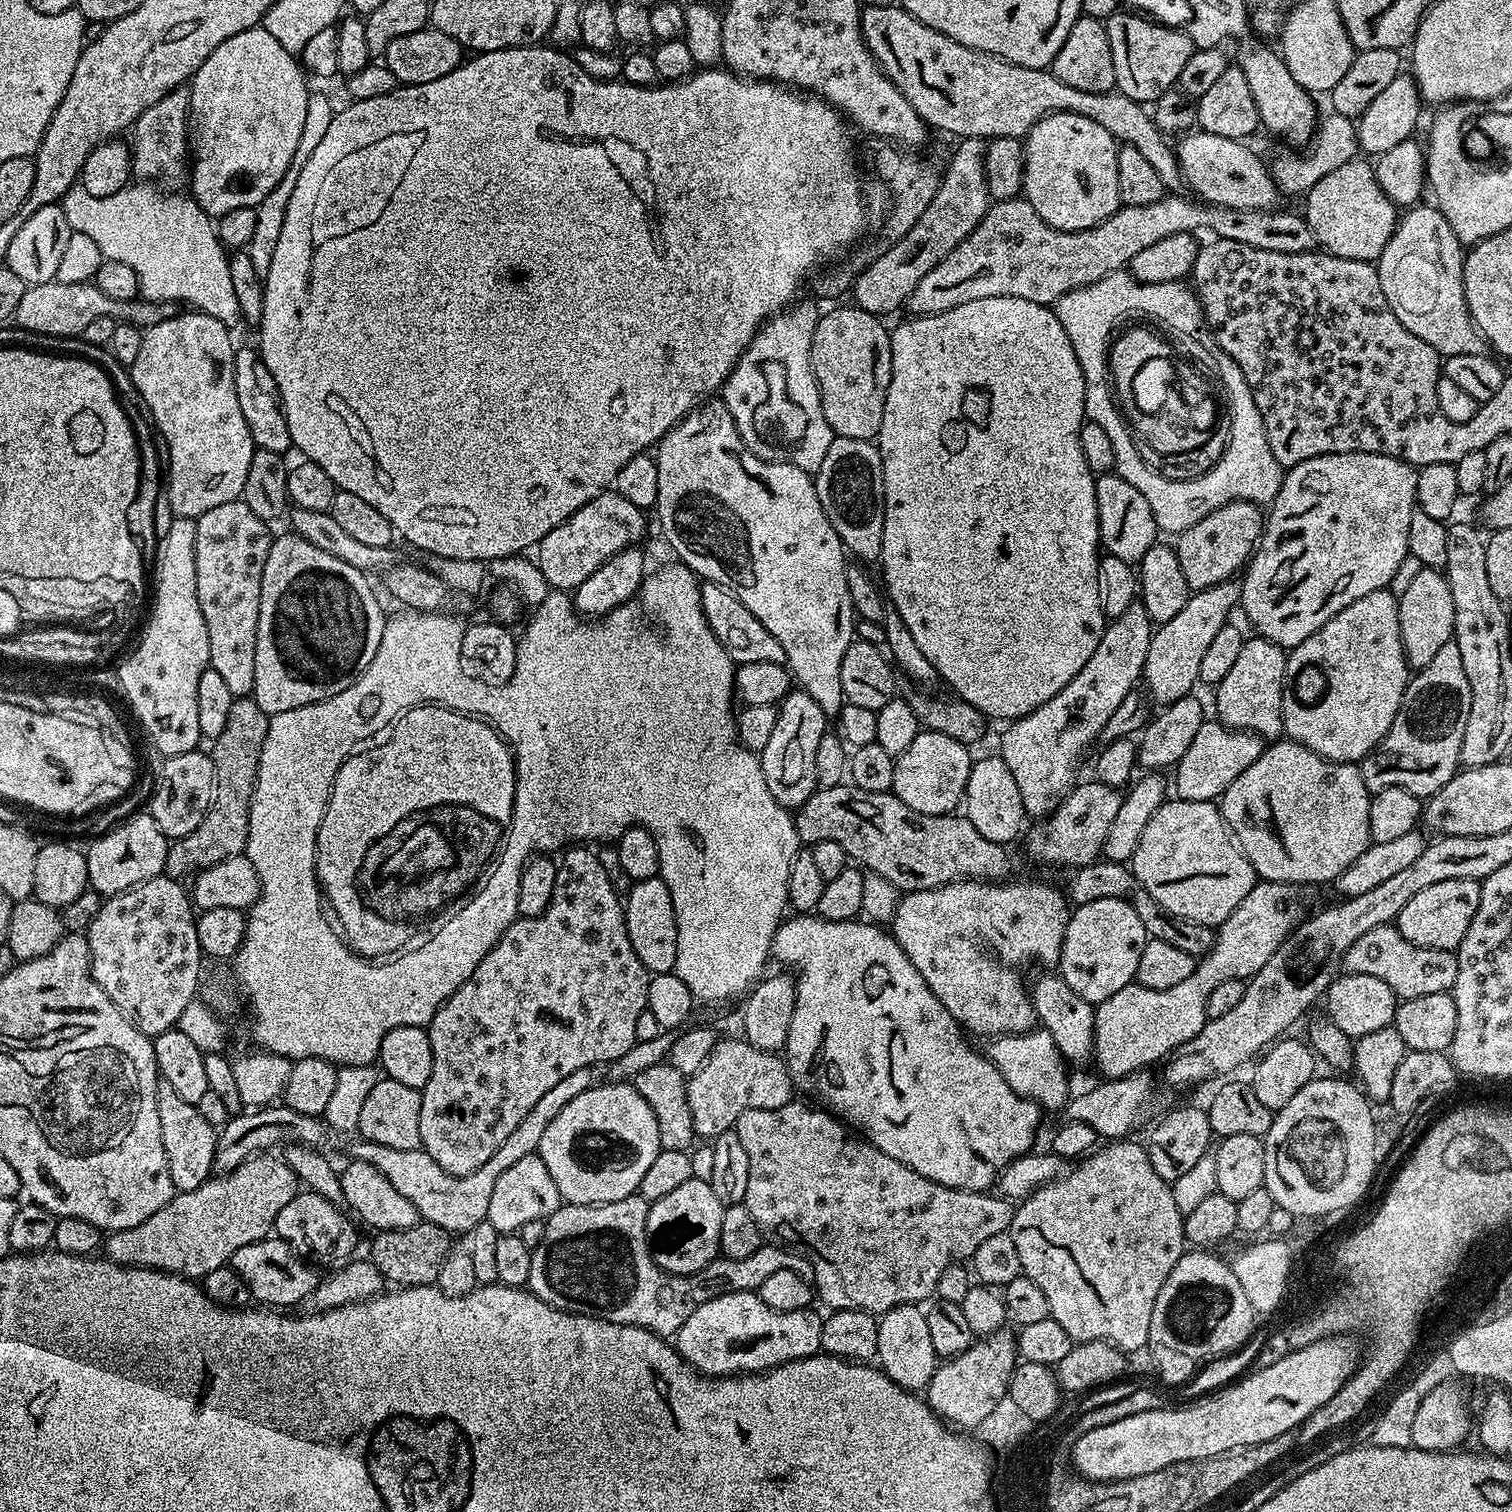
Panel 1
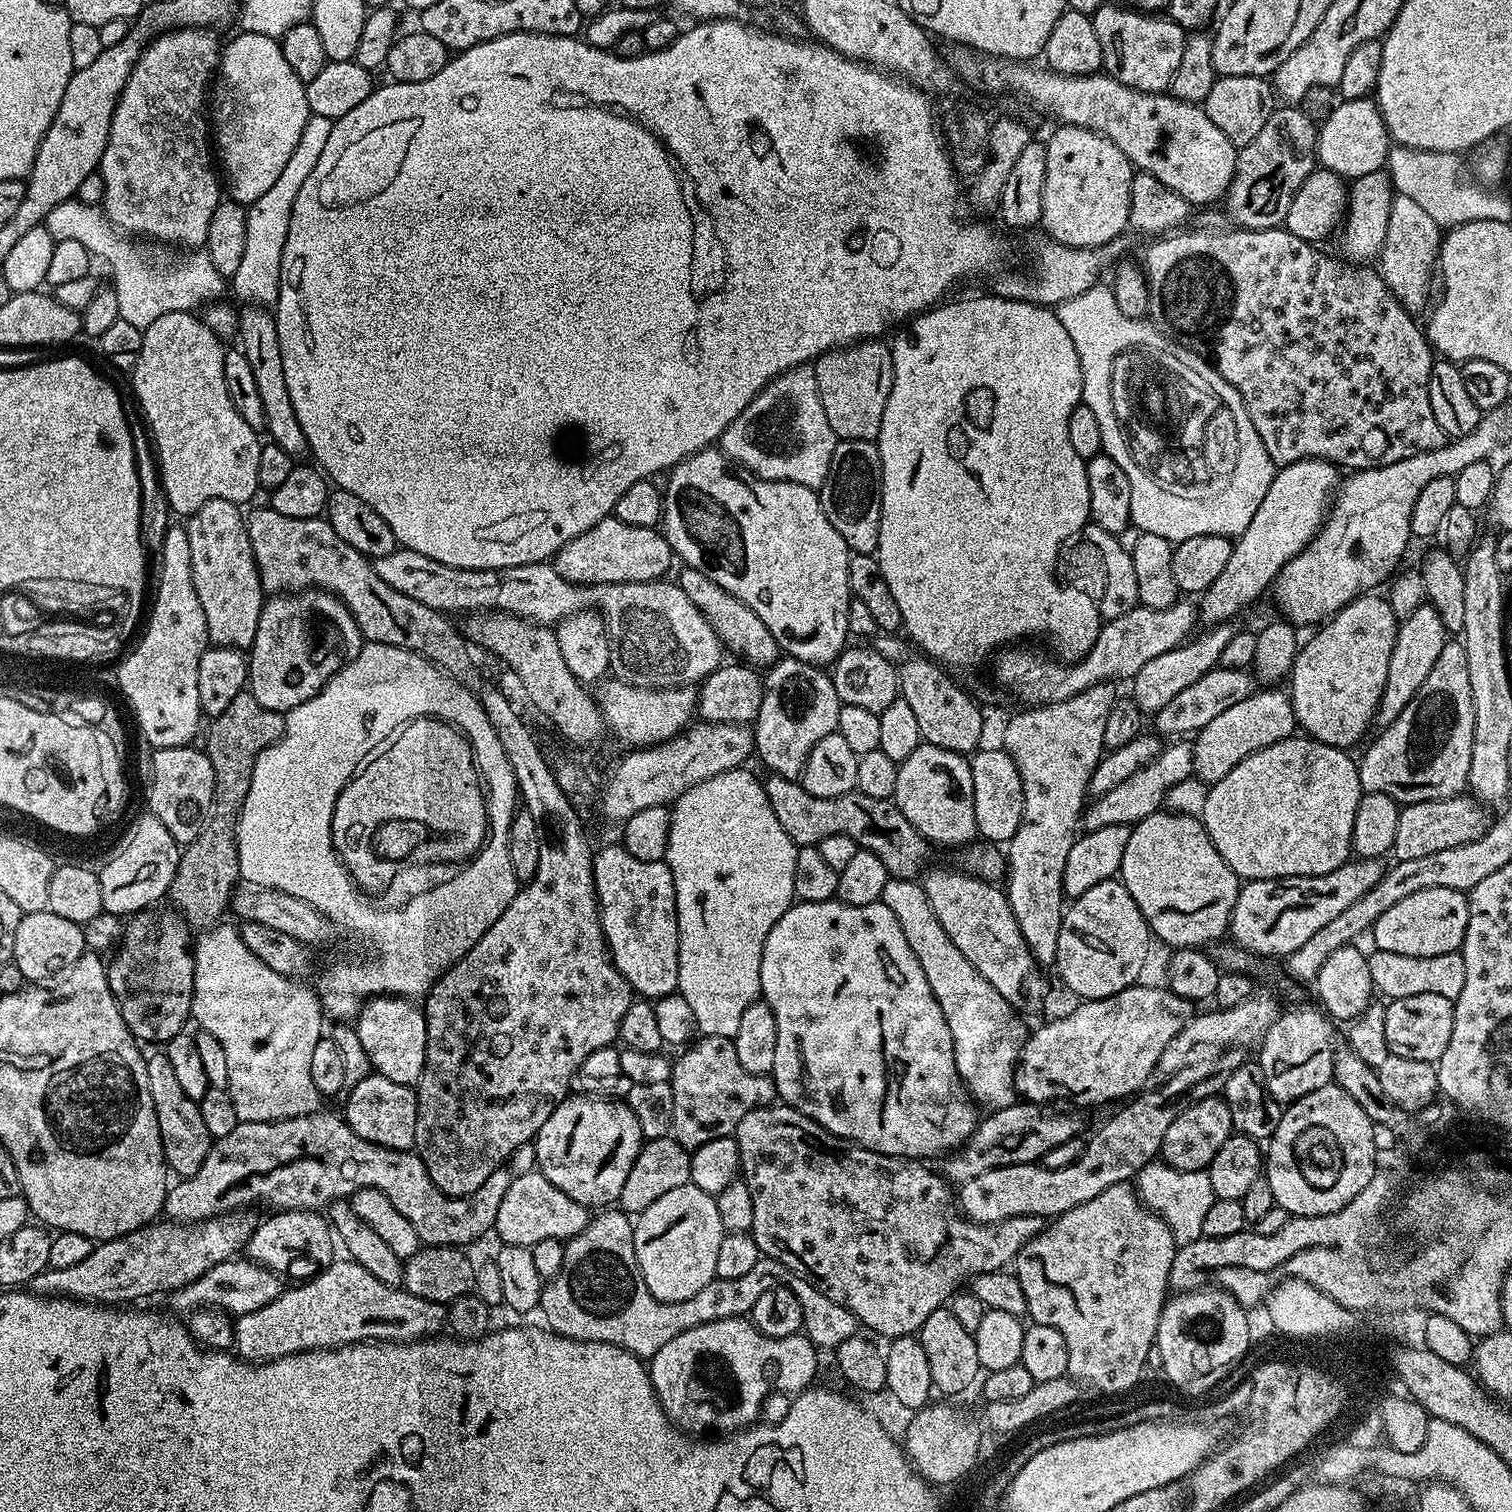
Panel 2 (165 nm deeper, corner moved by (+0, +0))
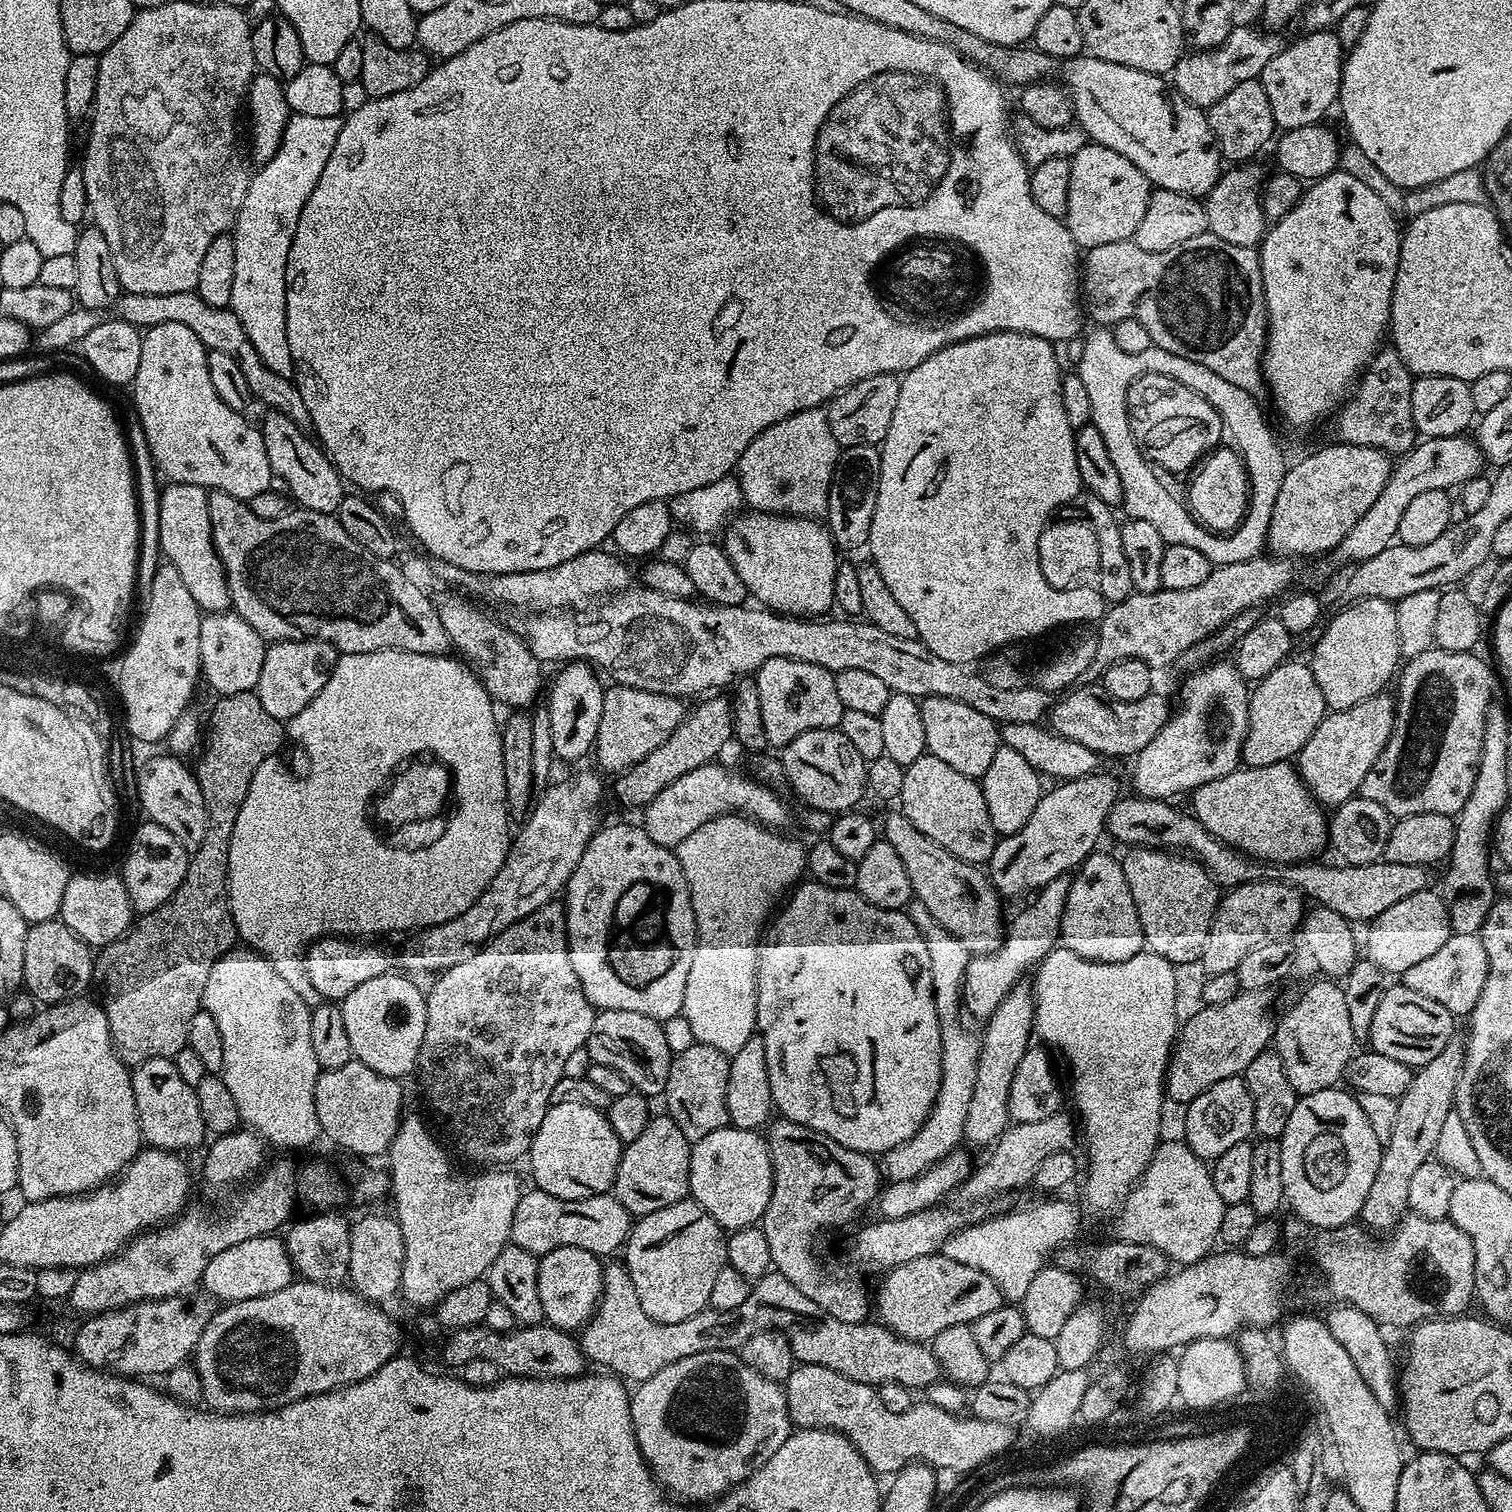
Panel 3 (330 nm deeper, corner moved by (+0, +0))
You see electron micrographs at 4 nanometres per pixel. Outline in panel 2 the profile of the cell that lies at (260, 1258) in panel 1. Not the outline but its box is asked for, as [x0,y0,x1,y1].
[171,1258,282,1317]

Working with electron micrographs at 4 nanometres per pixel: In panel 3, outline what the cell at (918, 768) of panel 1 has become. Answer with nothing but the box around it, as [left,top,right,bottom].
[898,754,998,866]

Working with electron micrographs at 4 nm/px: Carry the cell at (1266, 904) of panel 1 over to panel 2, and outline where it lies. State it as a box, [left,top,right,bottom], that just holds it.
[1016,986,1193,1108]

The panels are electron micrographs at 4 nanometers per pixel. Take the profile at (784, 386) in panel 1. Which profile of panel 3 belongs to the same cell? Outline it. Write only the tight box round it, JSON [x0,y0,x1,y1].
[734,407,841,518]

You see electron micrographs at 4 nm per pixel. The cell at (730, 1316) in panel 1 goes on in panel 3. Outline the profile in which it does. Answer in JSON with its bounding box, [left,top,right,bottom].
[630,1350,794,1506]

